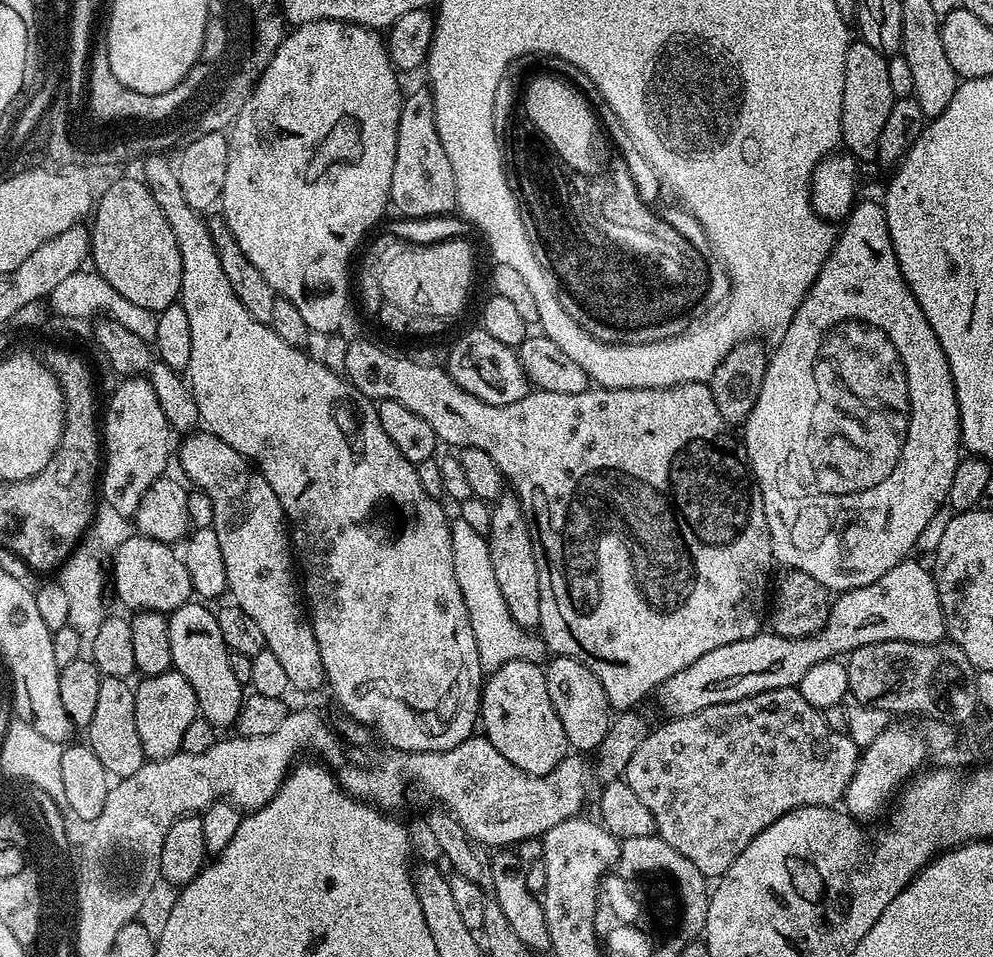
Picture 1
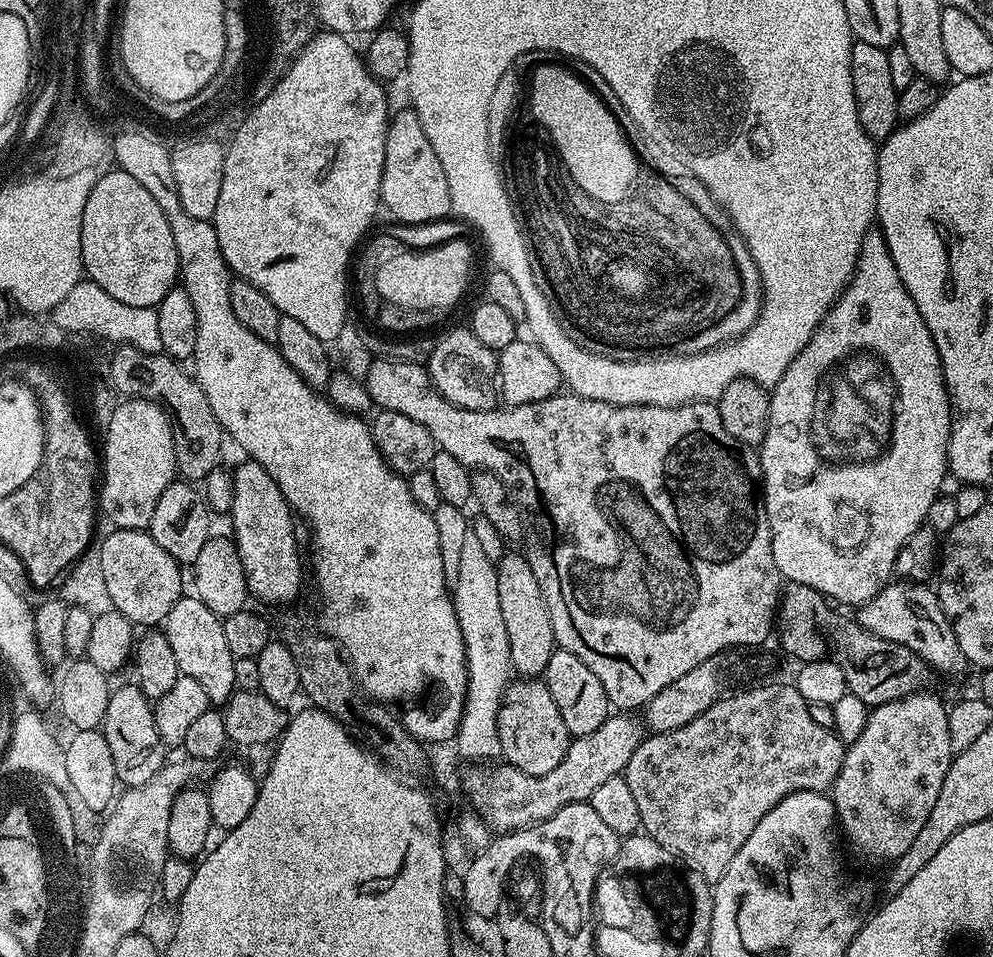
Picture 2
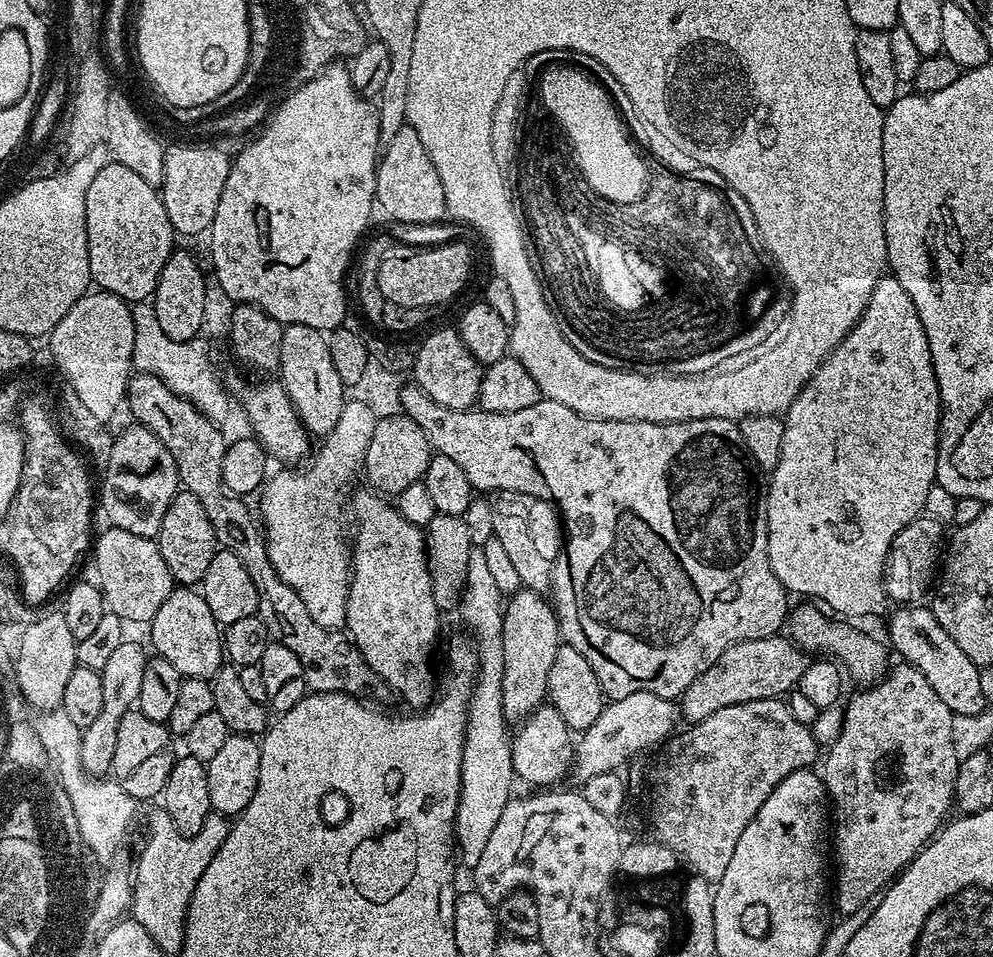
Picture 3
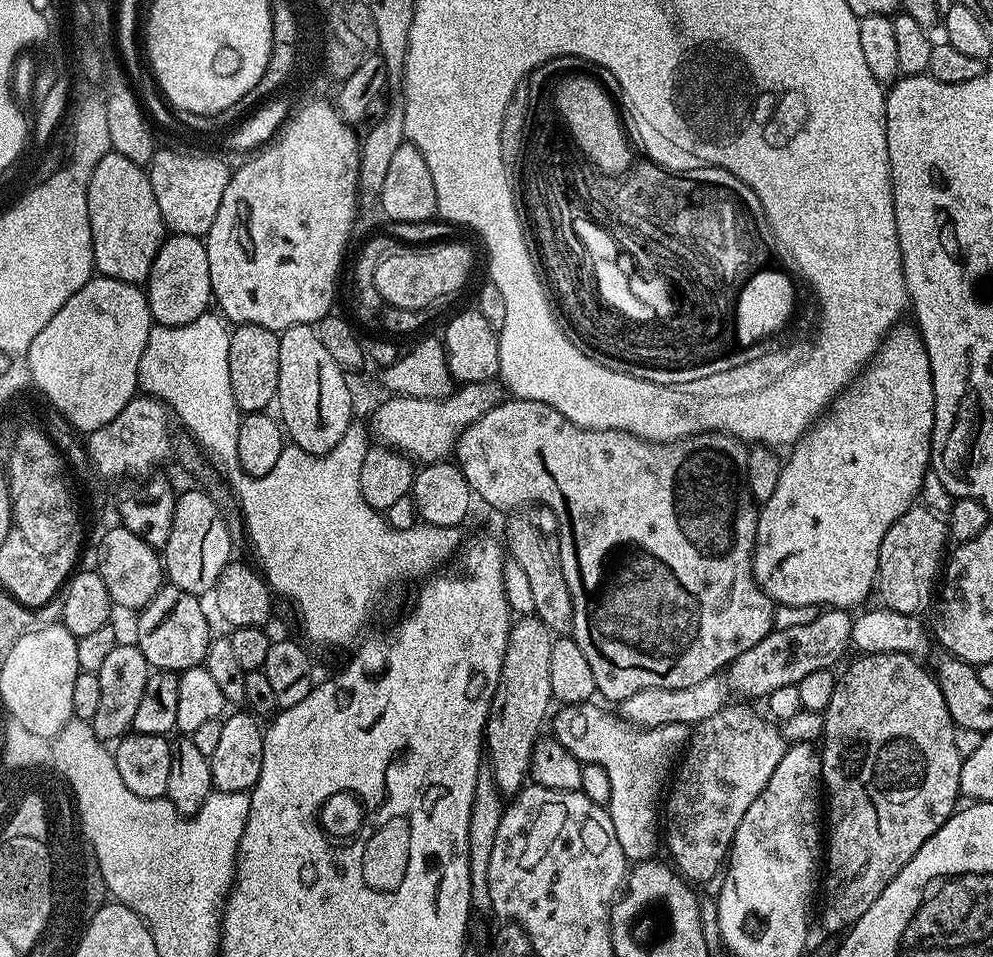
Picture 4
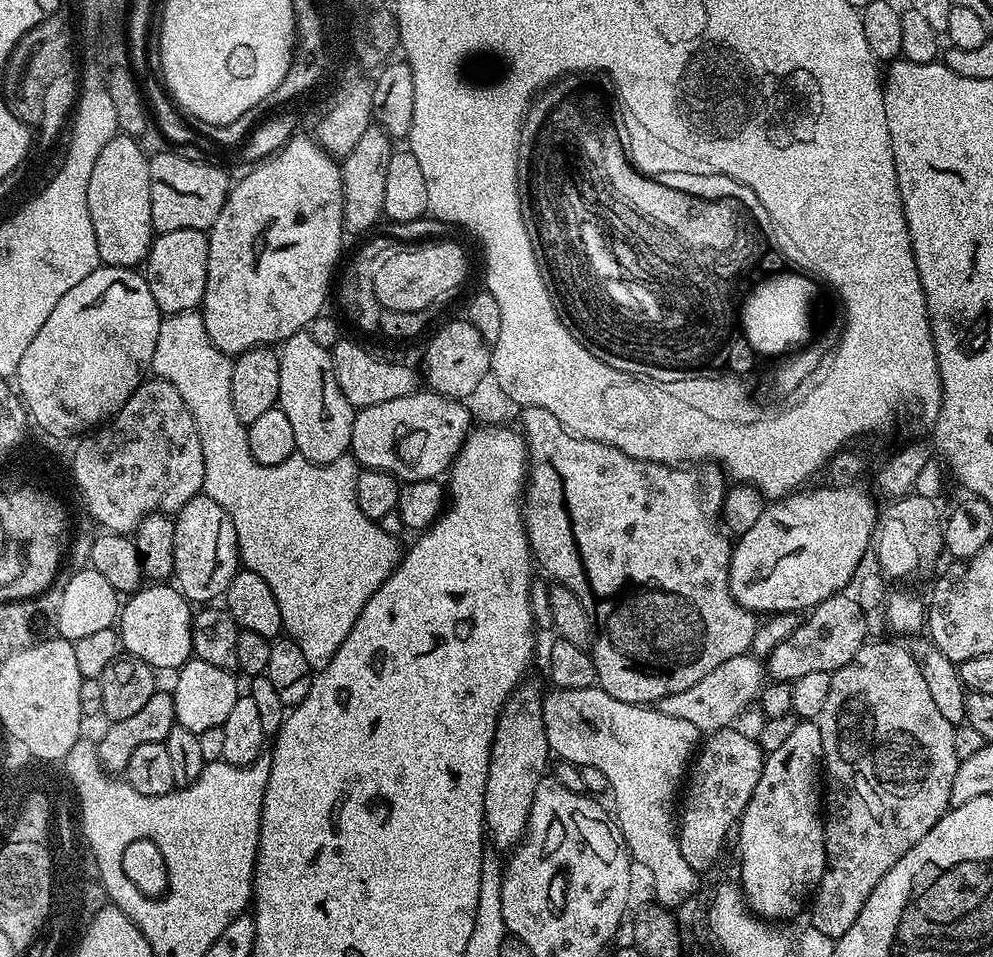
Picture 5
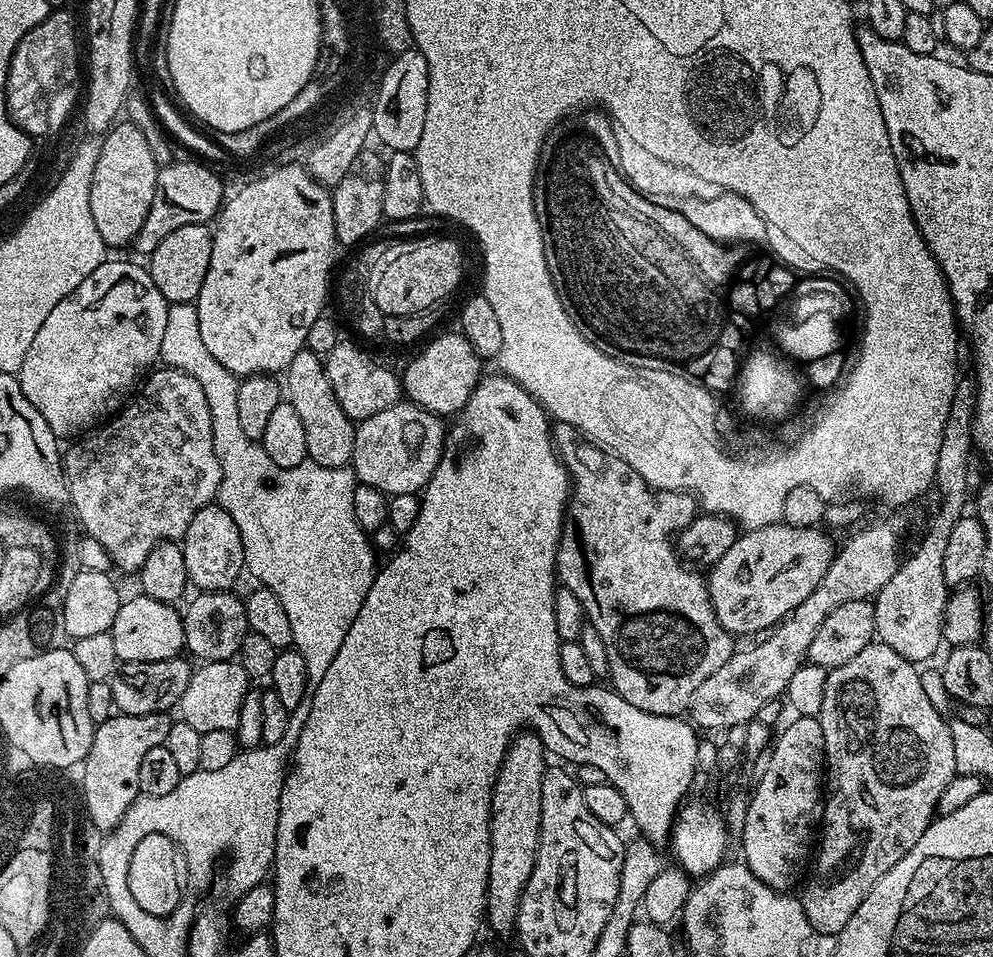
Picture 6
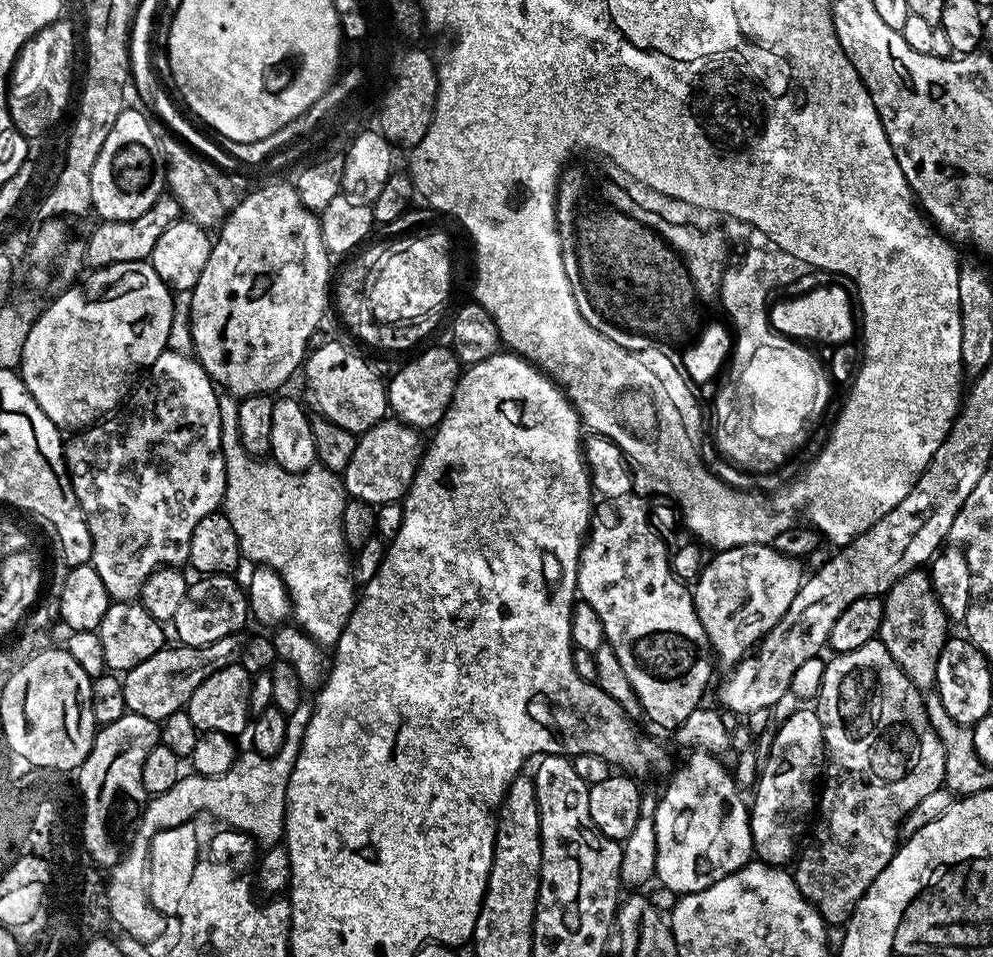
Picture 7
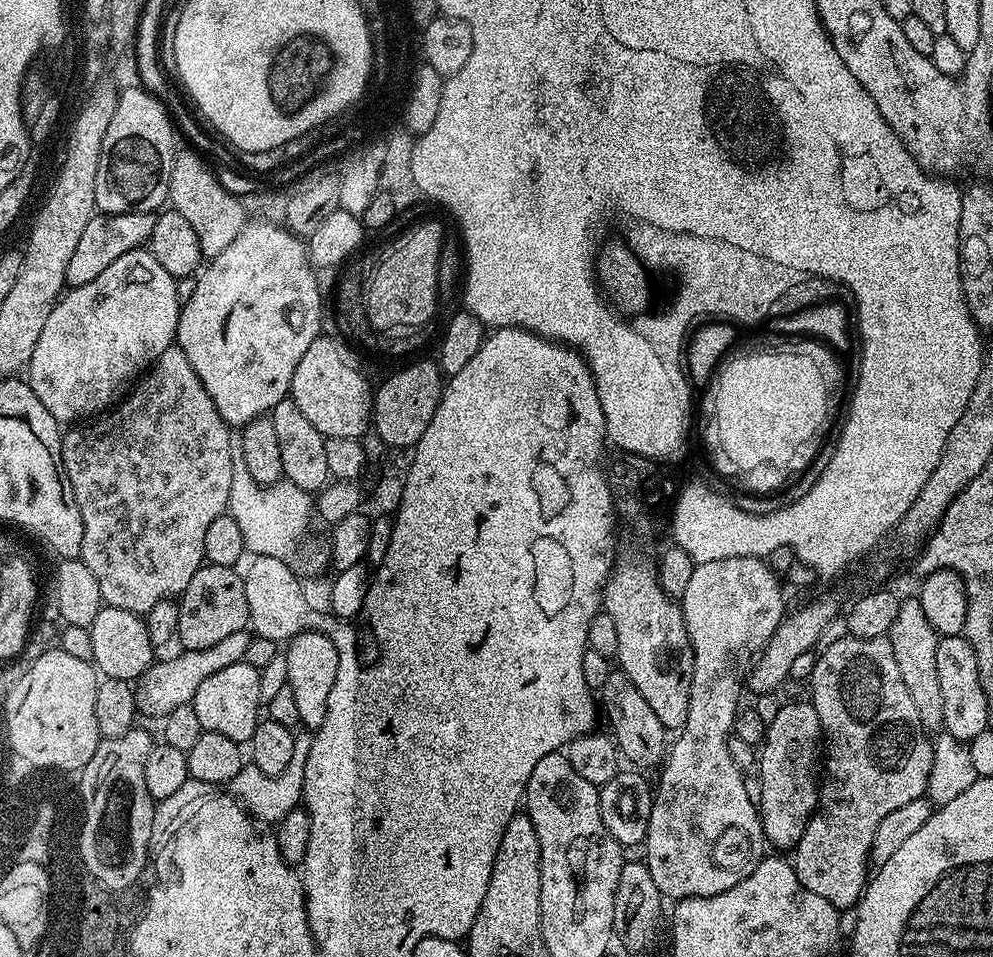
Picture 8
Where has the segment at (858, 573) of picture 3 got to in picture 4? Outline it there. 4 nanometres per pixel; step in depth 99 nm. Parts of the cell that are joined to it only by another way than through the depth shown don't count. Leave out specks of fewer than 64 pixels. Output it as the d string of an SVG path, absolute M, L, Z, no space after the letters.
M896 330L889 335L888 339L884 341L880 346L880 351L876 353L871 364L868 365L866 371L859 377L857 386L849 386L844 389L843 392L836 398L835 402L831 405L830 411L821 416L803 436L791 447L790 453L792 454L783 461L780 469L780 477L778 478L778 484L774 489L774 494L771 495L770 499L762 504L759 509L759 520L757 522L757 536L755 546L755 556L752 564L752 574L757 584L763 588L764 593L773 600L777 605L789 604L792 608L808 608L811 604L824 604L820 606L831 606L834 608L843 608L845 610L852 610L855 604L860 604L868 595L871 594L872 590L877 587L879 570L879 551L882 550L883 536L892 526L896 519L902 518L905 511L911 508L917 503L918 497L921 495L921 488L923 486L924 476L930 471L930 461L932 458L932 431L934 430L934 386L932 385L932 371L930 370L930 358L926 354L924 349L924 341L920 339L919 335L915 331L912 332L900 332Z

